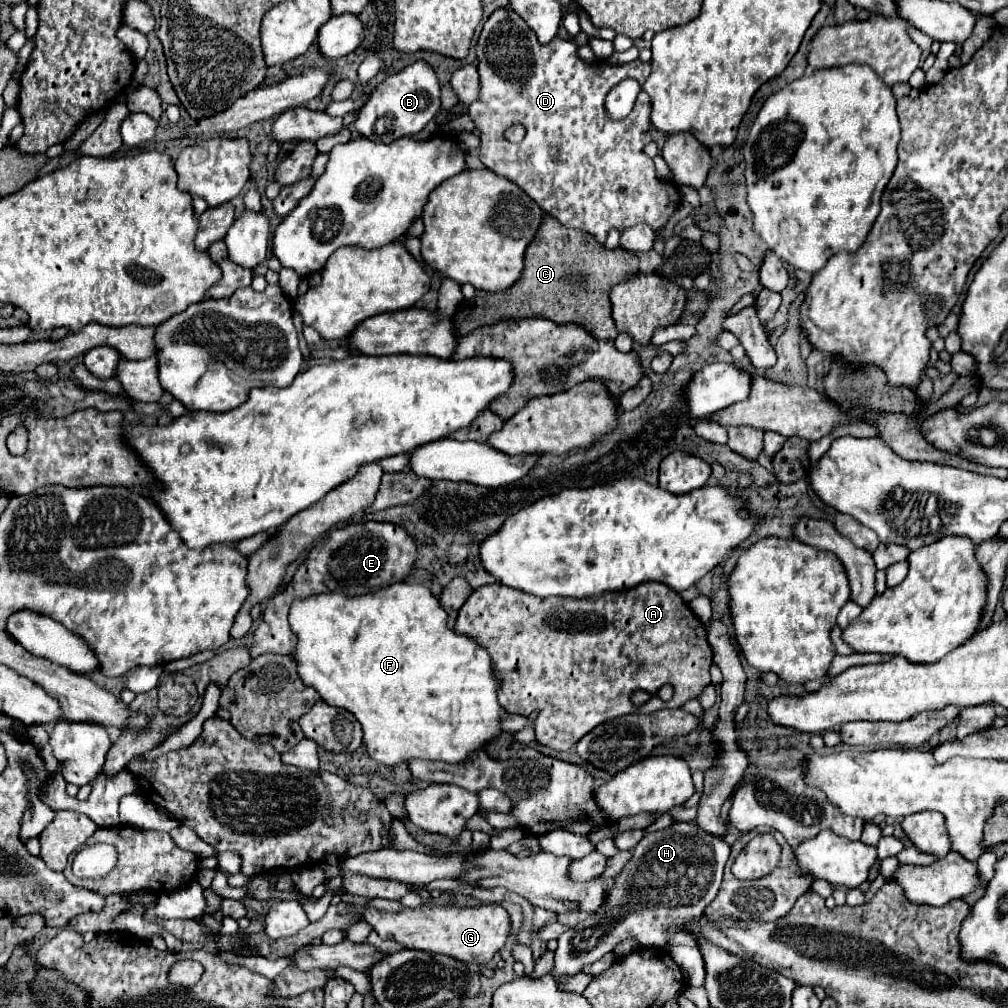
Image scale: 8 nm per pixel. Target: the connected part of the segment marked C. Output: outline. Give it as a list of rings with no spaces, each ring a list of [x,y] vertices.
[[[545,216],[539,232],[535,234],[535,240],[529,244],[529,248],[525,252],[525,268],[523,268],[521,278],[505,292],[475,292],[475,296],[459,308],[459,316],[453,314],[453,320],[459,322],[459,324],[455,324],[455,330],[457,330],[457,334],[469,334],[481,326],[493,326],[499,320],[539,316],[539,318],[547,318],[555,324],[583,326],[597,340],[615,340],[617,328],[611,318],[609,290],[615,284],[627,282],[637,274],[639,274],[639,260],[635,254],[629,254],[627,250],[621,250],[621,248],[607,250],[591,234],[585,234],[583,230],[567,228],[561,222],[553,220],[551,216]]]

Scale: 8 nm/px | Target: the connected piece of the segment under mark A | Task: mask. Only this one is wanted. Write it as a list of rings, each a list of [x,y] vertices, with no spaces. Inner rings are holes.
[[[497,582],[495,584],[485,584],[485,586],[479,586],[477,590],[473,590],[471,596],[467,598],[465,606],[461,606],[459,618],[457,618],[453,630],[457,634],[463,634],[463,636],[475,640],[479,646],[483,646],[489,652],[491,662],[493,662],[493,674],[495,674],[497,682],[501,684],[501,690],[497,694],[499,704],[507,712],[521,714],[521,716],[529,716],[531,712],[535,712],[537,714],[537,718],[535,718],[535,742],[543,744],[543,746],[549,746],[557,752],[565,752],[565,750],[573,748],[589,730],[593,730],[595,726],[599,726],[599,724],[603,724],[611,718],[617,718],[621,714],[651,714],[651,712],[657,712],[657,710],[663,710],[663,708],[681,708],[687,700],[697,698],[703,692],[703,688],[709,686],[709,682],[711,682],[709,680],[709,666],[713,662],[713,652],[707,644],[707,630],[705,630],[703,622],[695,618],[695,614],[691,612],[687,602],[679,596],[679,592],[669,590],[669,586],[665,586],[661,582],[643,582],[641,586],[635,586],[635,588],[629,588],[629,590],[605,592],[605,594],[593,596],[593,598],[533,598],[531,594],[513,590],[513,588],[497,584]],[[665,684],[673,686],[673,690],[675,690],[675,694],[669,702],[663,702],[661,698],[657,698],[659,688],[665,686]],[[637,688],[645,690],[651,696],[643,706],[633,706],[631,704],[631,692],[637,690]]]

